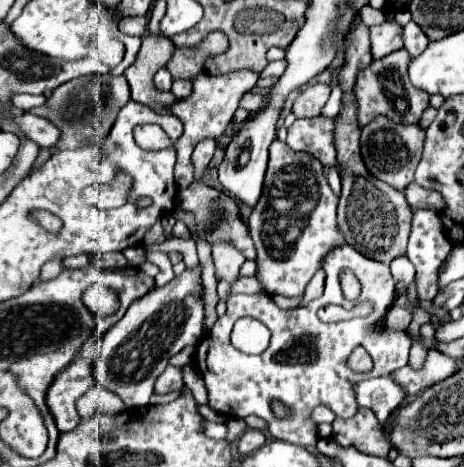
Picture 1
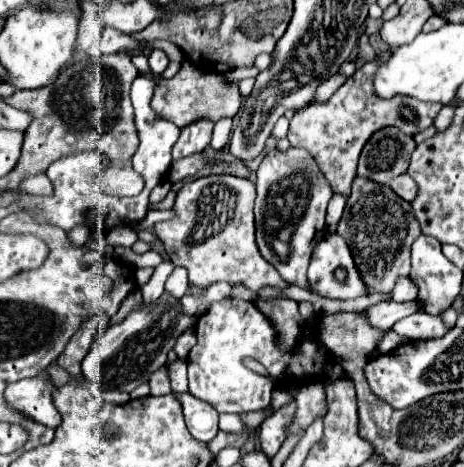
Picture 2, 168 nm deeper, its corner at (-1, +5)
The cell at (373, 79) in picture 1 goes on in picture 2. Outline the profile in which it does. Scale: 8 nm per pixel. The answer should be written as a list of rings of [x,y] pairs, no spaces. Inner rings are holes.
[[[391,50],[377,54],[371,62],[365,62],[353,76],[349,76],[325,104],[311,104],[291,118],[287,134],[291,146],[305,148],[317,160],[333,192],[349,196],[351,182],[357,174],[357,158],[375,130],[397,126],[401,132],[415,136],[417,132],[429,128],[441,110],[441,104],[425,104],[421,100],[413,100],[411,96],[393,96],[393,100],[385,100],[373,92],[373,76],[377,74],[377,68],[389,60],[389,56]]]

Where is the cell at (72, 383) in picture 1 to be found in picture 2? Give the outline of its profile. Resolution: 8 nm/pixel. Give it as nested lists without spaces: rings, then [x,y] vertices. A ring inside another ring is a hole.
[[[47,374],[35,378],[19,380],[5,390],[5,398],[13,410],[25,412],[29,418],[57,428],[61,424],[61,414],[53,406],[53,384]]]

